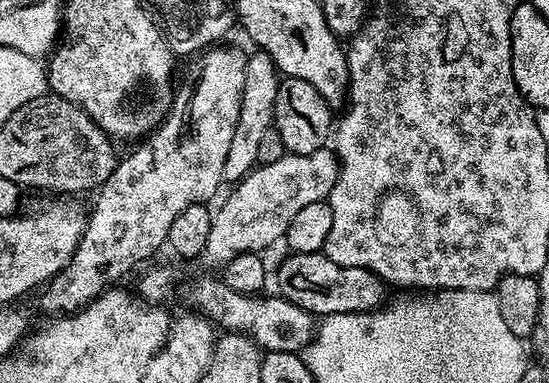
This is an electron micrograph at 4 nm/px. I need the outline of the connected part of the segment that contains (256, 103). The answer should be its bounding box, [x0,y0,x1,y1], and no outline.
[221,54,281,185]

